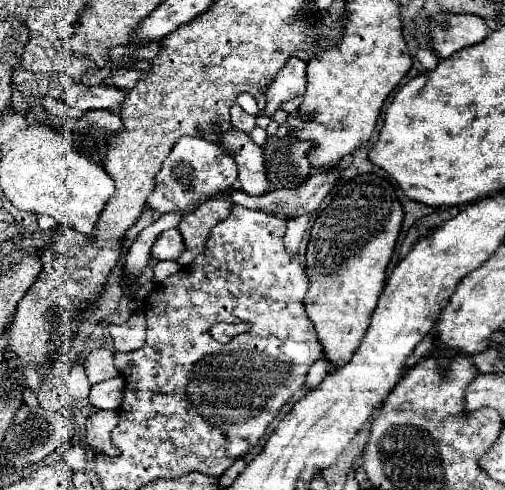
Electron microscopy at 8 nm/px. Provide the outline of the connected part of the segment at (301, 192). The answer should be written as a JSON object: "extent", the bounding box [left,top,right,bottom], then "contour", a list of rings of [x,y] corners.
{"extent":[228,171,340,217],"contour":[[[316,171],[308,177],[308,181],[296,189],[274,189],[274,191],[266,191],[266,195],[246,195],[244,191],[236,189],[230,191],[228,197],[230,201],[242,205],[242,207],[250,207],[250,209],[260,209],[266,211],[270,215],[278,215],[278,217],[296,217],[302,213],[312,213],[318,209],[320,201],[330,193],[330,189],[336,185],[336,181],[340,179],[340,173],[334,171]]]}

